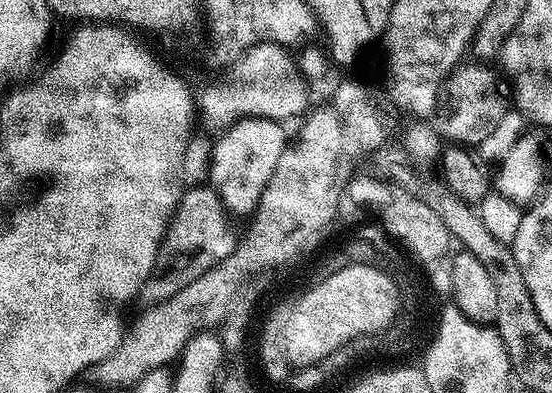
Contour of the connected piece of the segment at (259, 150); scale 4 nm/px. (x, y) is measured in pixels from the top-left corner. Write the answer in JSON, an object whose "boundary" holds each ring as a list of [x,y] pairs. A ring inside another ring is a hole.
{"boundary":[[[244,118],[236,122],[218,135],[215,147],[211,150],[210,185],[219,193],[224,211],[228,215],[255,213],[255,205],[261,200],[261,192],[265,192],[265,184],[269,184],[269,176],[273,176],[273,168],[277,168],[277,160],[281,160],[283,151],[289,145],[289,134],[282,130],[280,123],[274,118]]]}

